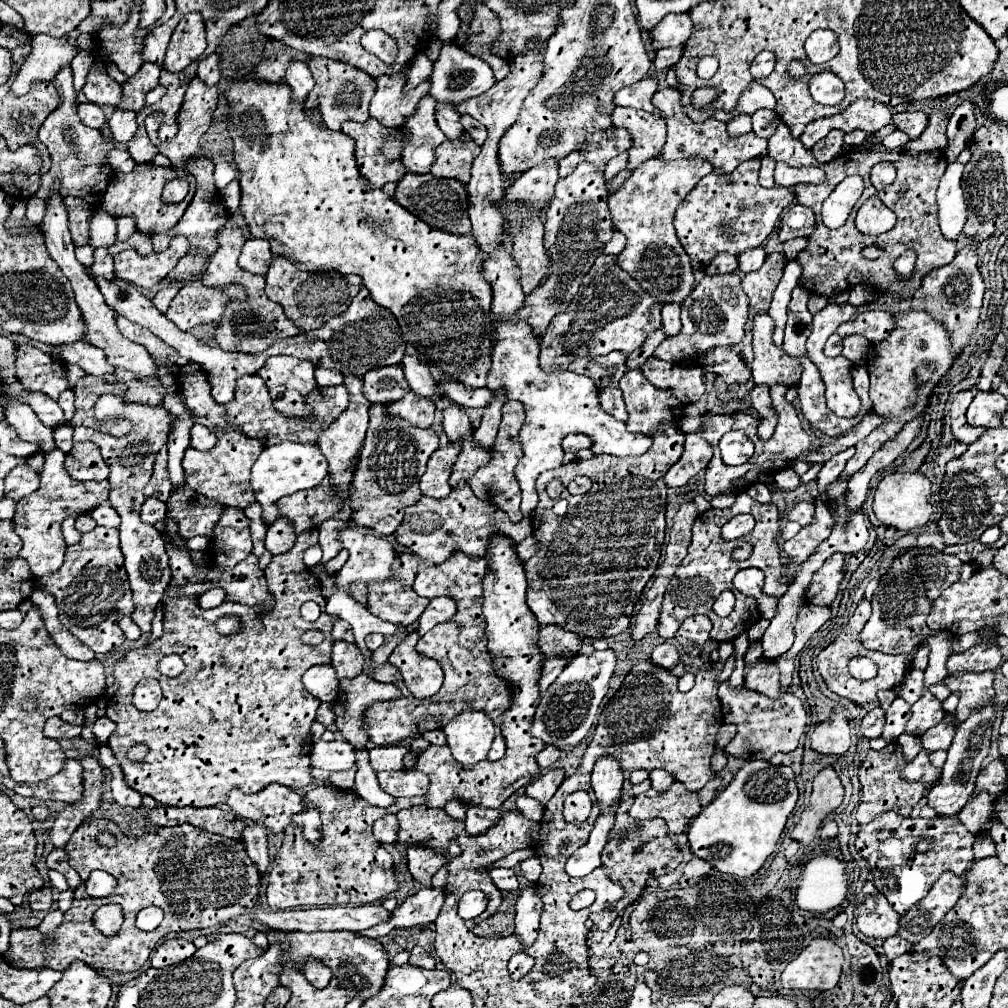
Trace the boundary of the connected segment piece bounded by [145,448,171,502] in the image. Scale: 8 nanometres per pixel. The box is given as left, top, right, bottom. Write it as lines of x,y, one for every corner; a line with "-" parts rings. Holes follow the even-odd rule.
161,448
159,450
159,456
155,458
155,470
153,470
153,476
147,484
147,492
145,496
155,496
163,502
169,500
169,494
171,494
171,482
169,482
169,474
167,474
167,448
-
165,488
165,492
155,492
155,490
161,490

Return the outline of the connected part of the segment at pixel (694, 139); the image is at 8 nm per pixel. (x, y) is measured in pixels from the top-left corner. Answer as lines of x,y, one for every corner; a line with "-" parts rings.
669,86
661,88
653,98
655,98
655,106
663,112
665,122
667,122
667,142
661,152
663,160
699,156
699,158
709,160
713,168
719,170
721,174
731,174
741,162
767,154
767,140
755,136
753,132
743,134
743,136
729,136
726,124
713,117
705,122
693,122
691,118
687,118
681,104
681,90
677,88
669,88

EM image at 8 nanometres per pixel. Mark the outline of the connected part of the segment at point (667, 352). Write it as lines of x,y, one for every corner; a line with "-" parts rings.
737,272
703,276
703,280
693,288
691,296
681,304
683,328
679,336
665,338
653,356
665,362
675,362
681,358
695,358
715,346
733,346
735,342
743,340
747,310
749,310
749,298
741,288
741,276

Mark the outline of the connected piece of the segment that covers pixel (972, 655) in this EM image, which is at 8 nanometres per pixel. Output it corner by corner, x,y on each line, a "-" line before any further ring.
981,628
977,630
977,634
979,634
979,642
973,648
961,654
951,654
947,658
949,672
995,670
1001,664
1003,654
1001,654
1001,646
997,644
997,630

